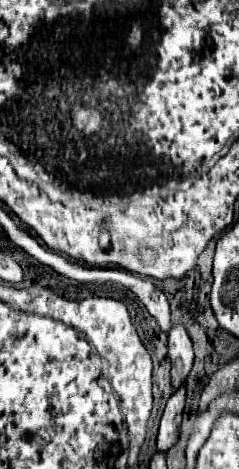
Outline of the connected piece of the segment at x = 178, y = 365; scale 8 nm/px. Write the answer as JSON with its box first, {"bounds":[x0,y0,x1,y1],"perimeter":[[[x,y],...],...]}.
{"bounds":[169,325,193,391],"perimeter":[[[175,325],[169,333],[169,357],[171,357],[171,385],[173,391],[185,385],[185,379],[193,367],[193,347],[183,325]]]}

